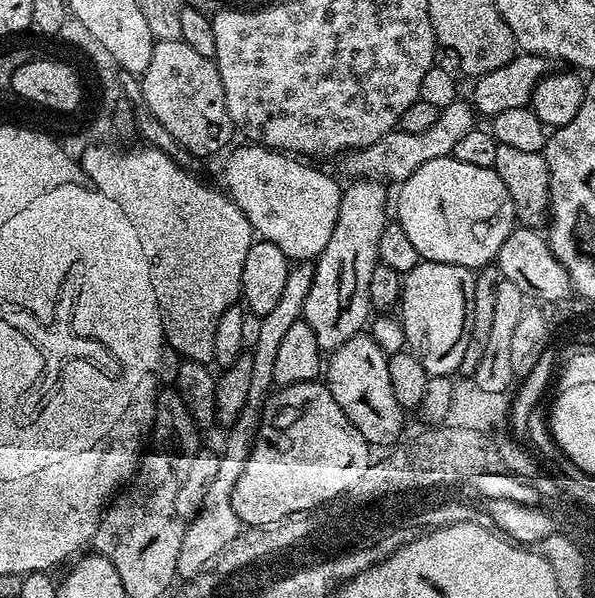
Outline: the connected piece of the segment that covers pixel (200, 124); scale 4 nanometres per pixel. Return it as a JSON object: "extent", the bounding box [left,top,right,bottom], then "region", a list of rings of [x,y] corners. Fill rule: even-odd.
{"extent":[139,40,234,159],"region":[[[182,40],[156,41],[150,63],[146,71],[139,74],[139,81],[144,102],[150,107],[154,119],[158,119],[186,151],[208,159],[215,153],[223,154],[233,144],[234,126],[230,111],[226,111],[226,95],[213,58],[198,55],[194,47]]]}

